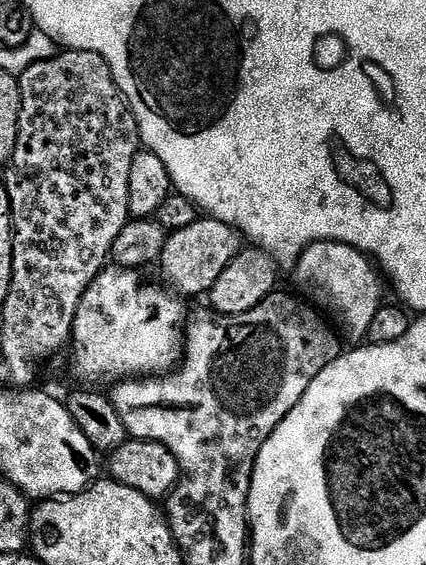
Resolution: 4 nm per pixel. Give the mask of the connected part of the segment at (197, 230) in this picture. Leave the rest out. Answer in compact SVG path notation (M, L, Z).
M208 215L200 219L202 221L193 221L182 229L174 228L159 258L159 265L165 268L166 275L178 285L176 288L182 294L208 294L215 279L219 279L223 271L227 271L231 259L235 259L243 248L242 234L232 225L228 225L226 221L216 221Z

